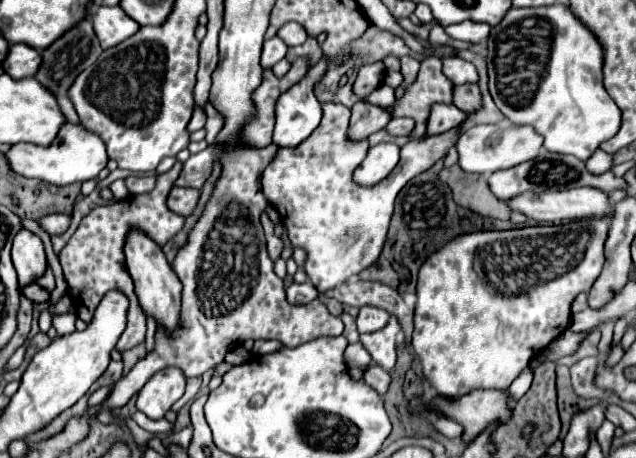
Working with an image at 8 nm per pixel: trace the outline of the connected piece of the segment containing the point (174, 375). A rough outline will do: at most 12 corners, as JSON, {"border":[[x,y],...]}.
{"border":[[178,368],[160,370],[138,392],[136,408],[160,420],[184,394]]}

